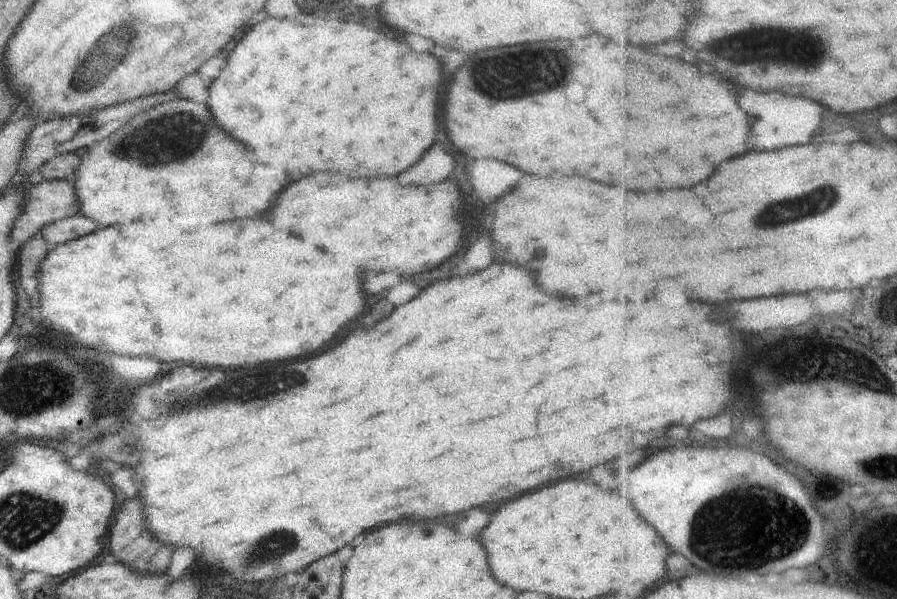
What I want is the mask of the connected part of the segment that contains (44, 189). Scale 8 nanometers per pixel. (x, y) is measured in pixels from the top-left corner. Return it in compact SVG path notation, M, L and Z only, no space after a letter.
M44 180L39 184L26 184L24 192L24 212L20 212L20 218L12 226L10 238L14 242L26 242L39 236L42 228L54 224L54 222L74 217L80 212L80 202L76 200L76 186L68 180Z

